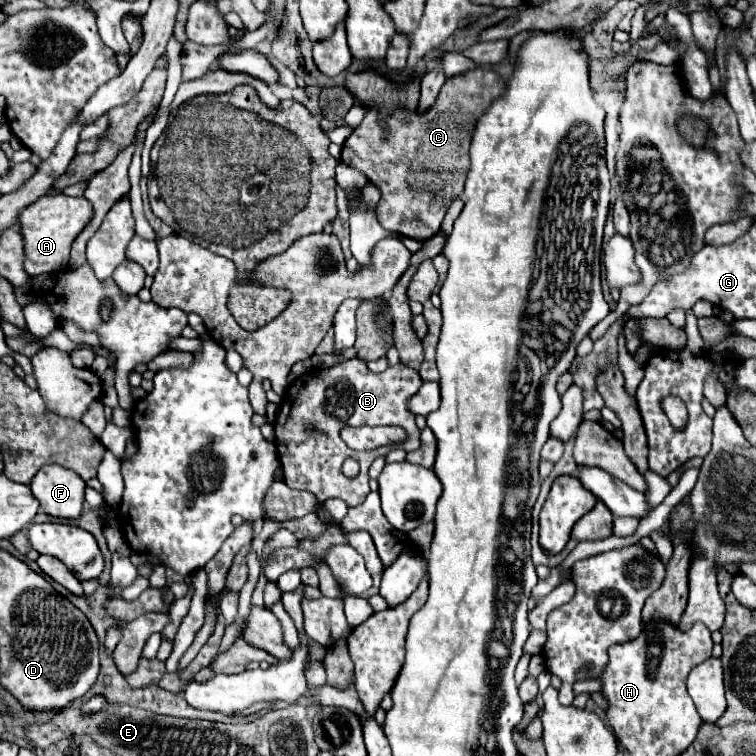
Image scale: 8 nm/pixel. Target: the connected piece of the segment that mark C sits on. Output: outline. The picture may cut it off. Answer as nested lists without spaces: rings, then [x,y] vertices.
[[[479,68],[449,76],[435,104],[423,114],[399,106],[389,118],[379,120],[377,108],[367,112],[363,122],[347,138],[341,160],[347,166],[361,170],[373,184],[381,186],[377,218],[383,228],[413,240],[429,240],[439,232],[447,208],[463,192],[469,170],[469,144],[473,132],[463,132],[463,120],[479,118],[503,90],[503,80],[499,80],[493,70]]]

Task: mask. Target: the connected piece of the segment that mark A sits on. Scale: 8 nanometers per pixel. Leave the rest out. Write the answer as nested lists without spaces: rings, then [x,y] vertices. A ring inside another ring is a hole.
[[[65,194],[43,196],[23,212],[19,212],[17,226],[23,236],[25,246],[25,262],[23,268],[29,276],[38,276],[42,273],[56,273],[67,268],[70,259],[71,244],[77,234],[87,226],[91,220],[91,204],[85,198],[69,198]]]

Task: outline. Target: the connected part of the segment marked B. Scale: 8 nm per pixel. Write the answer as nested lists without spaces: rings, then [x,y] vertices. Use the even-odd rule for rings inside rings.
[[[359,358],[345,360],[333,368],[305,372],[299,378],[295,378],[283,396],[275,422],[275,444],[283,466],[285,484],[295,490],[311,492],[317,498],[317,502],[339,498],[347,502],[347,506],[361,504],[369,494],[367,470],[371,462],[377,456],[387,454],[391,446],[375,448],[369,452],[351,450],[339,436],[341,428],[363,424],[399,426],[407,432],[407,438],[399,447],[405,452],[416,450],[419,446],[419,428],[415,424],[415,416],[407,408],[407,402],[419,392],[421,384],[423,380],[419,372],[401,362],[387,368],[381,374],[375,374]],[[305,428],[313,428],[315,438],[305,438]],[[349,456],[357,458],[361,464],[361,472],[353,480],[341,474],[341,464]]]

